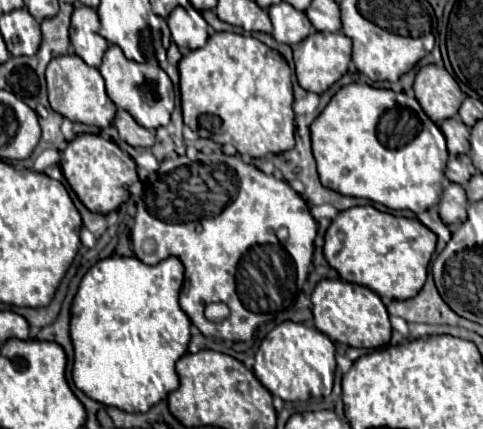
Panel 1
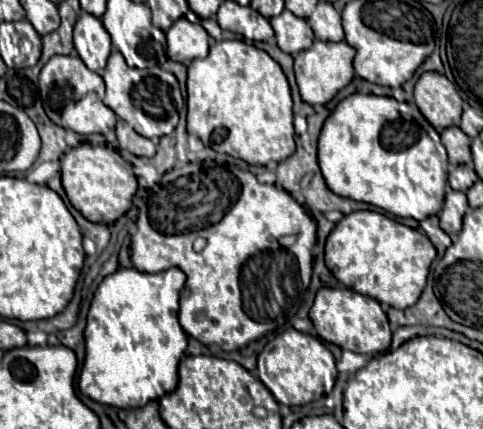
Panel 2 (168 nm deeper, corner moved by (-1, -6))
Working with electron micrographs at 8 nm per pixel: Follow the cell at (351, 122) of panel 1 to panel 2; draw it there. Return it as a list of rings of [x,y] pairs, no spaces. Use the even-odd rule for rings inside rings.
[[[352,94],[324,122],[318,140],[318,162],[328,188],[344,198],[374,204],[394,216],[424,220],[442,210],[448,182],[448,156],[440,135],[416,106],[386,96]]]

